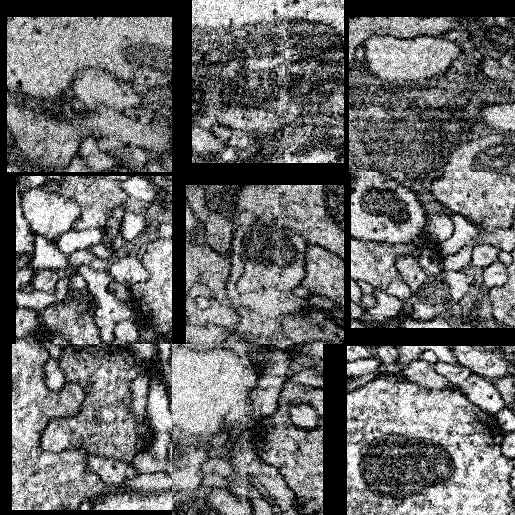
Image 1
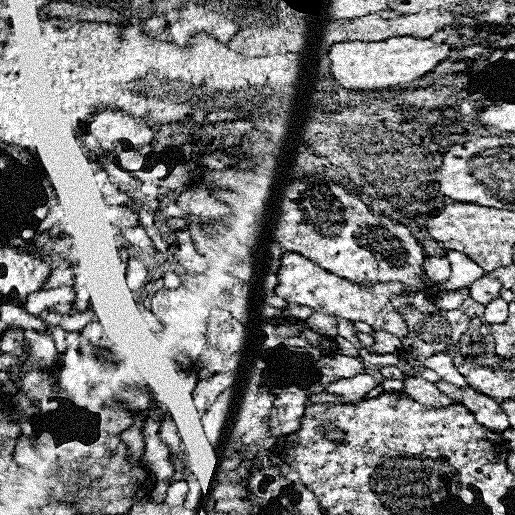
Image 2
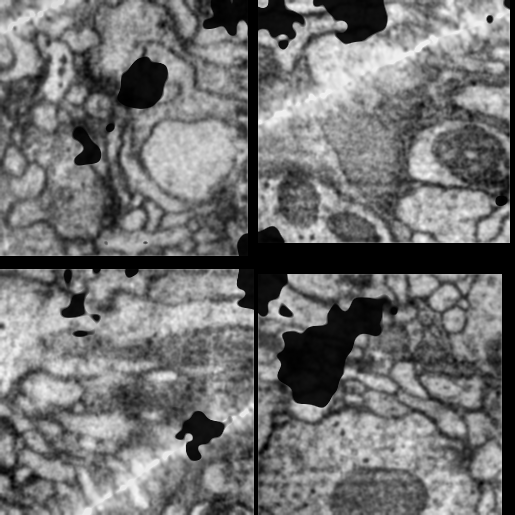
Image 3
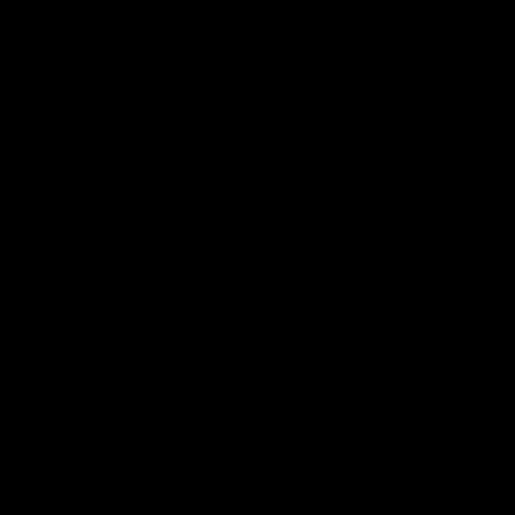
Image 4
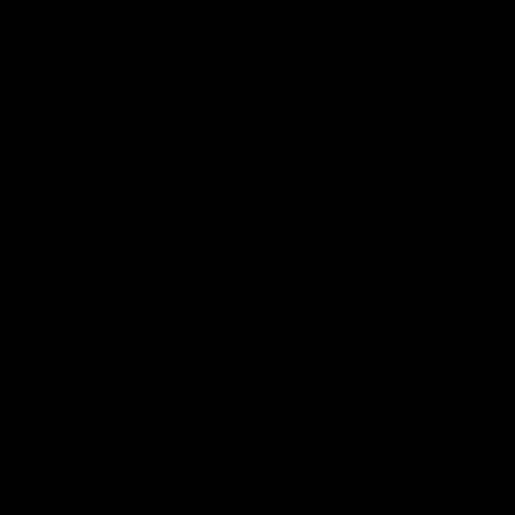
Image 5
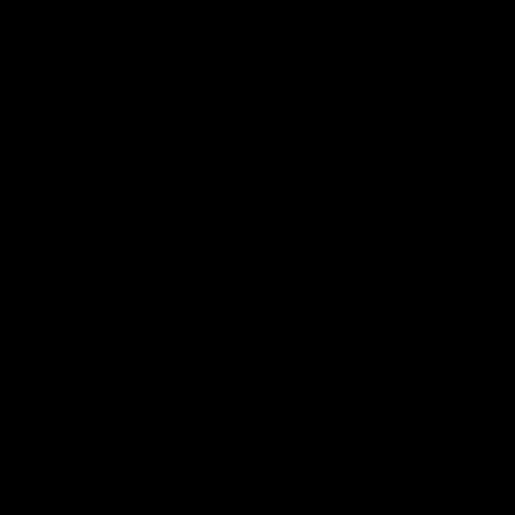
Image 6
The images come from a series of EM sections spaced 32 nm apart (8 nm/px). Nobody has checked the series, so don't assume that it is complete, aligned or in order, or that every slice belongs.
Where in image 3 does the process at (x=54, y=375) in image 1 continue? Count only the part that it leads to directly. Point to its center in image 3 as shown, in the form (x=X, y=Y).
(x=14, y=162)

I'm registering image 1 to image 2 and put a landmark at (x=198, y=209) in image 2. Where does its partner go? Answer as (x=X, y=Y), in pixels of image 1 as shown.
(x=203, y=147)

